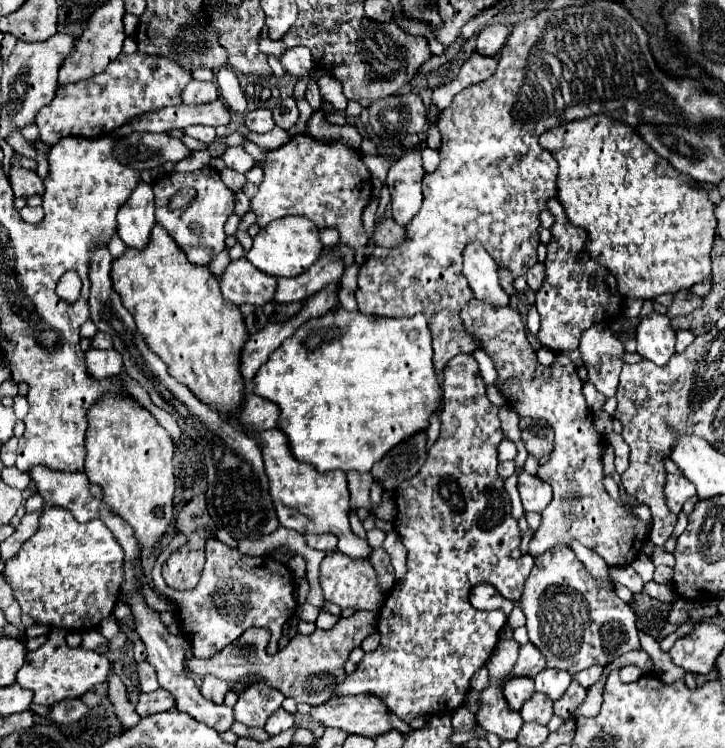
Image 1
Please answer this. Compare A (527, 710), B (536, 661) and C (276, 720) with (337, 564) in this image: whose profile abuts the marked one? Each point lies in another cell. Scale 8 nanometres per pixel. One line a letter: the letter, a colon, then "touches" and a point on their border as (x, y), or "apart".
A: apart
B: apart
C: apart

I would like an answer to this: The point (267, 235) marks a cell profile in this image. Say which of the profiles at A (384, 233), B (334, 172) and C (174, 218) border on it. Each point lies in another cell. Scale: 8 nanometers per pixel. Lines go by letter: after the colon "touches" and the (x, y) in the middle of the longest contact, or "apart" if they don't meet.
A: apart
B: touches (293, 215)
C: apart

